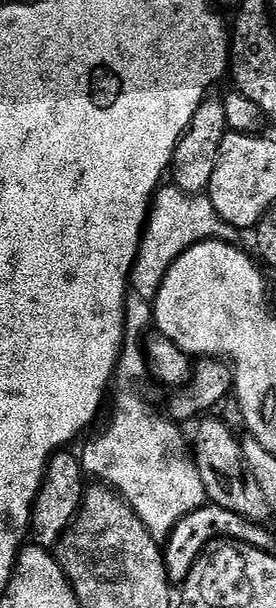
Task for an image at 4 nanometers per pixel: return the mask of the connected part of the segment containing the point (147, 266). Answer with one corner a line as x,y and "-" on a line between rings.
164,185
157,190
153,206
141,238
139,254
129,277
131,290
154,301
169,269
192,246
204,241
235,242
238,231
226,223
221,213
205,194
188,195
175,185

